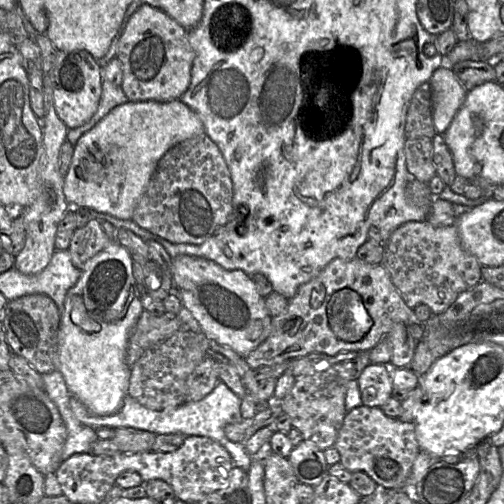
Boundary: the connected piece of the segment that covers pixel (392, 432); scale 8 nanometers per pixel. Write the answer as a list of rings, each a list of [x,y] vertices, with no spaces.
[[[363,405],[347,412],[334,447],[340,454],[339,463],[348,471],[364,472],[378,486],[390,490],[404,488],[420,452],[414,422],[389,418],[380,408]]]

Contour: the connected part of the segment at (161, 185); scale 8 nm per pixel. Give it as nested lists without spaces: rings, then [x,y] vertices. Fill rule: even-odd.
[[[204,133],[178,143],[164,154],[135,207],[132,220],[173,244],[200,245],[227,223],[232,199],[229,168],[217,145]]]

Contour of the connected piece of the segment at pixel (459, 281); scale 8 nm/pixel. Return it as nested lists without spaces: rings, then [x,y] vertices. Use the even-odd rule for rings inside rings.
[[[426,220],[407,222],[393,231],[384,245],[382,265],[409,308],[414,309],[417,305],[424,304],[433,315],[443,313],[461,293],[482,281],[482,266],[464,249],[456,225],[437,227]]]

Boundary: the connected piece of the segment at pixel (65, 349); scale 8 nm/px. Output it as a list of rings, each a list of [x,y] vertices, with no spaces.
[[[118,242],[112,243],[106,249],[89,259],[83,269],[77,283],[69,289],[64,302],[64,311],[60,315],[59,337],[58,337],[58,368],[62,374],[70,394],[76,396],[92,413],[96,415],[109,415],[116,412],[128,394],[131,367],[126,362],[127,346],[131,331],[135,327],[141,313],[144,311],[140,297],[144,286],[136,283],[133,276],[133,258],[129,251]]]

